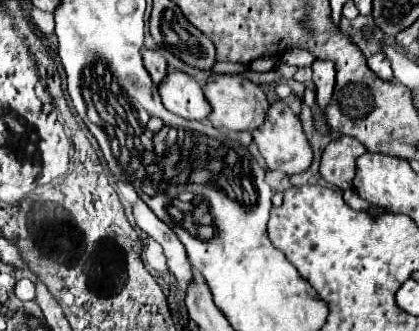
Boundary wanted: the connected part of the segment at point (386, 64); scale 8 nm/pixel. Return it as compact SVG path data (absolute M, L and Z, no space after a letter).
M376 53L368 59L368 67L380 77L380 79L386 79L390 81L392 79L392 69L390 69L390 61L382 55L382 53Z

